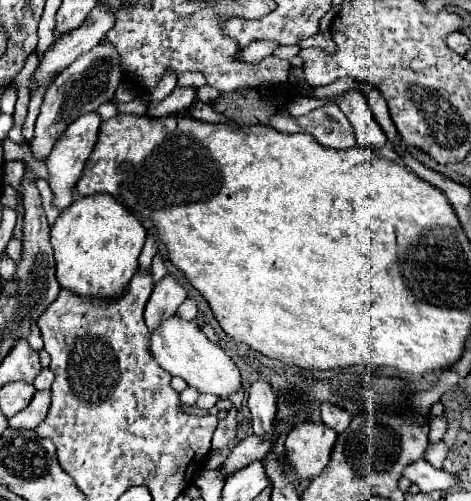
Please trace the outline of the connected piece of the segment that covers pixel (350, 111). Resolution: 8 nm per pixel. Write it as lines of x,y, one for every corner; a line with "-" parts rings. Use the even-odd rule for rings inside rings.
348,92
344,94
344,100
338,104
338,108
344,112
344,116
350,120
354,134
356,134
356,144
364,148
382,148
386,146
388,138
382,132
380,124
372,116
368,108
368,100
362,96
362,92

